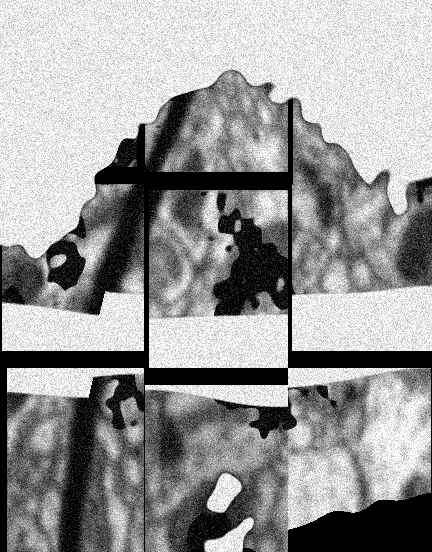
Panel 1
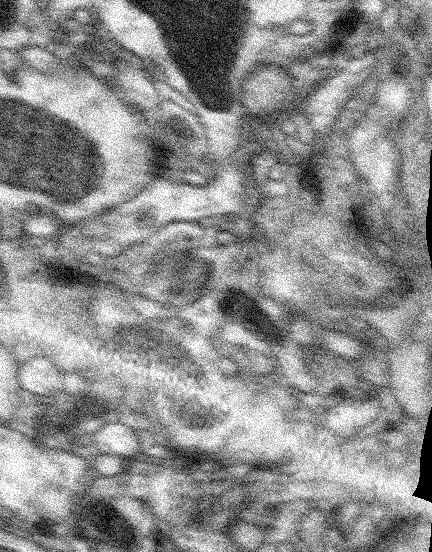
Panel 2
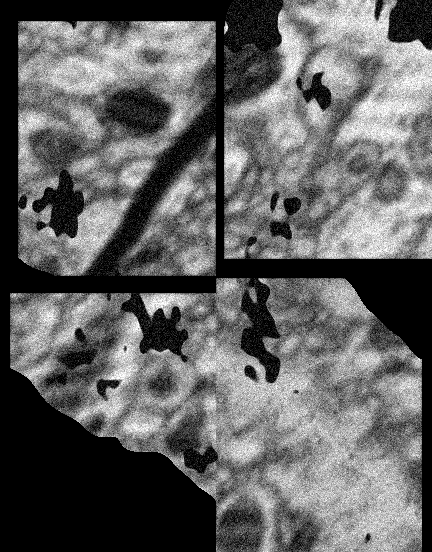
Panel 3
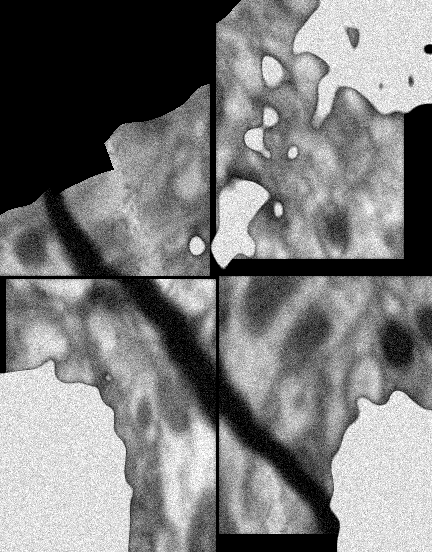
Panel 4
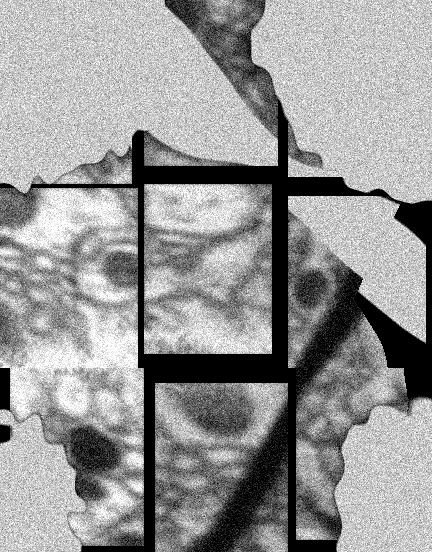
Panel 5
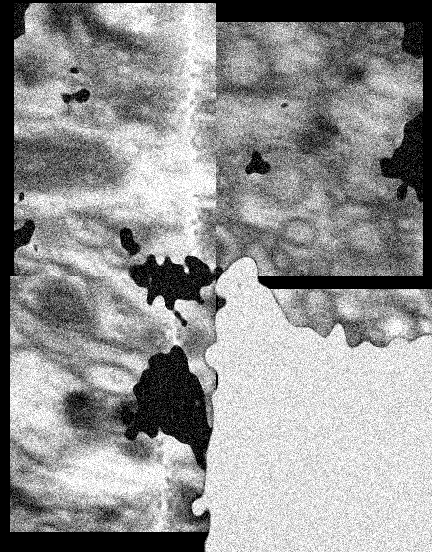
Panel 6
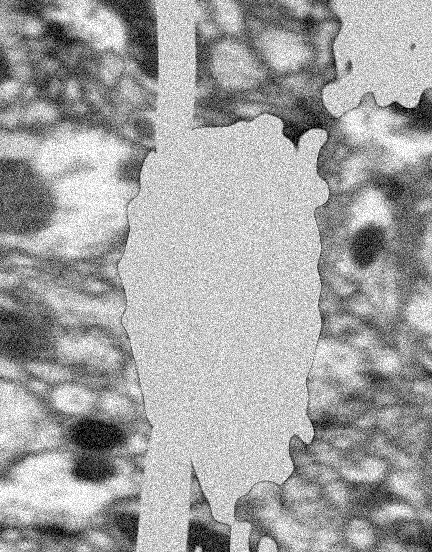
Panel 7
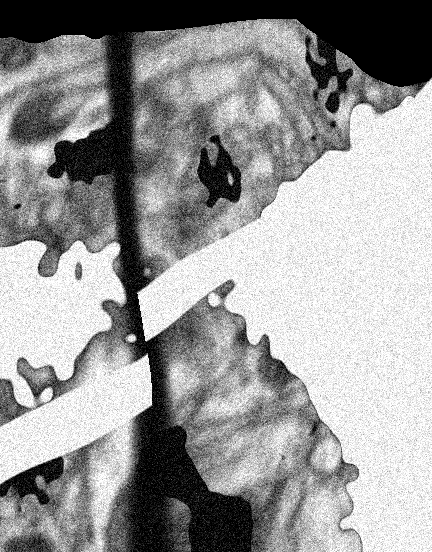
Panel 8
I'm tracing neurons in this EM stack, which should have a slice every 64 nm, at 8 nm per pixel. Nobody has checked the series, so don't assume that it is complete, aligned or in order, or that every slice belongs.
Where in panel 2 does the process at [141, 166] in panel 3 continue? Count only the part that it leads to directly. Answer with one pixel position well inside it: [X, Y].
[40, 377]

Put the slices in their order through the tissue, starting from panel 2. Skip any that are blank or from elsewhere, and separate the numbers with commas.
2, 1, 8, 5, 7, 4, 6, 3

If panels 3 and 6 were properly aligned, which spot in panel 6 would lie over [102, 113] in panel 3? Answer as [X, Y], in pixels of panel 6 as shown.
[140, 328]

